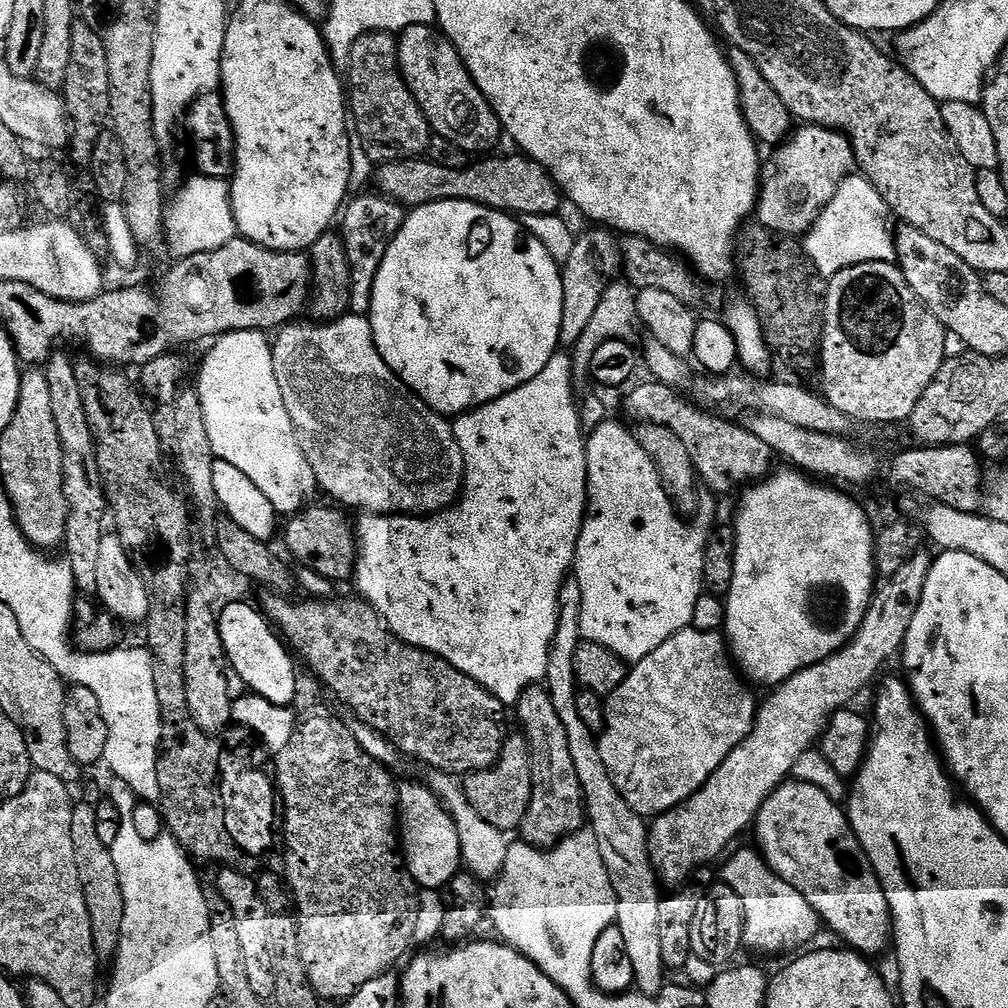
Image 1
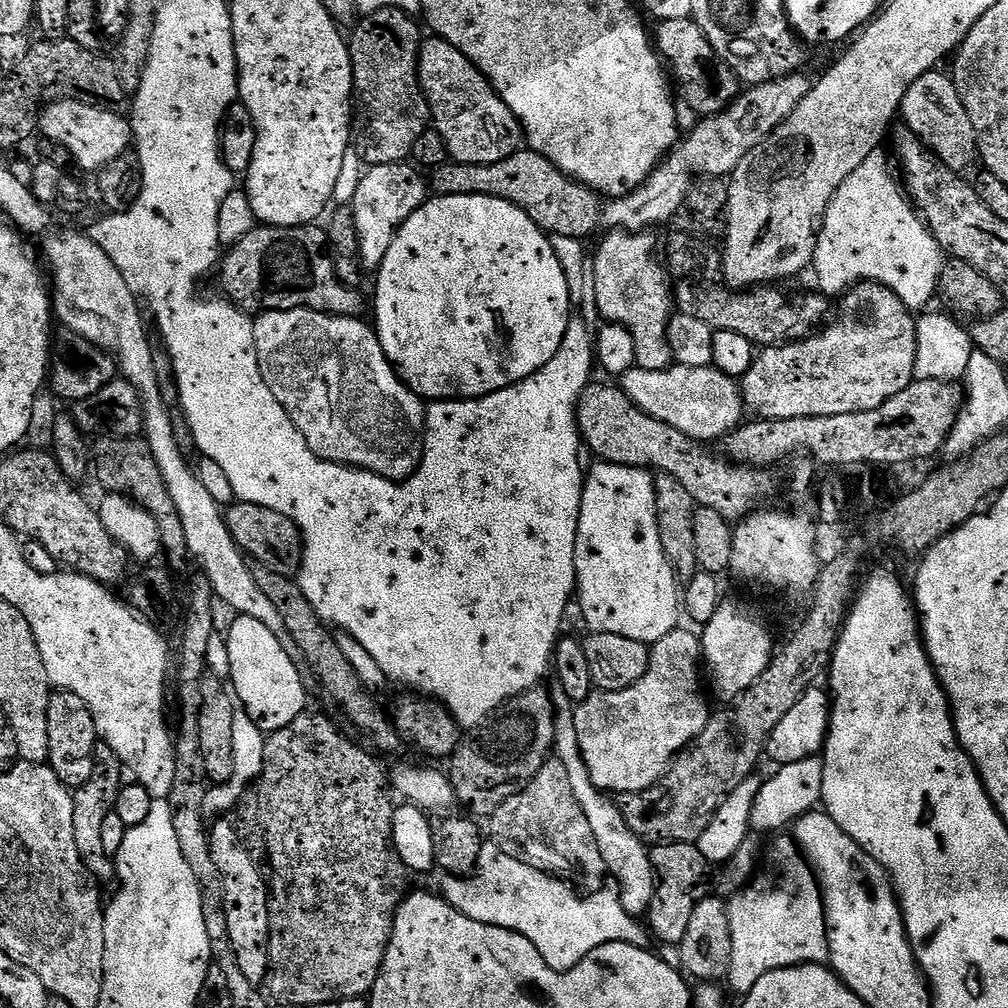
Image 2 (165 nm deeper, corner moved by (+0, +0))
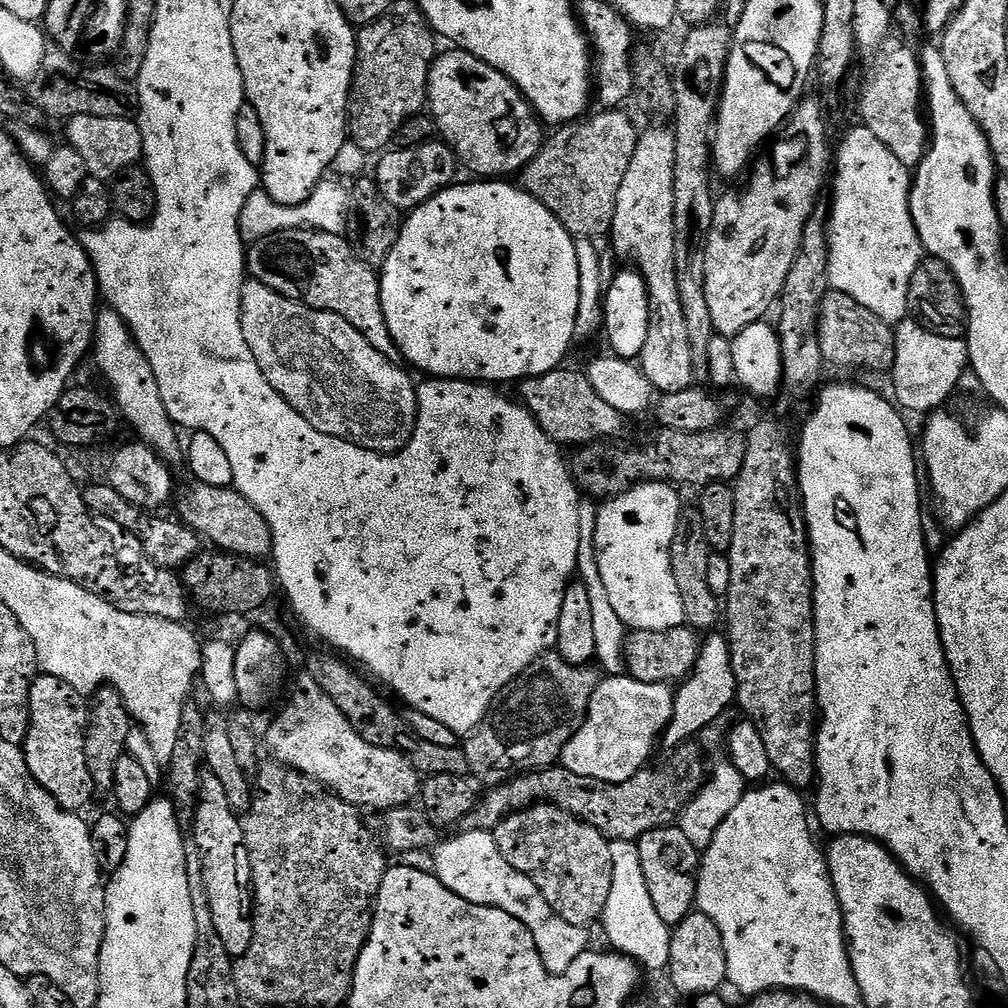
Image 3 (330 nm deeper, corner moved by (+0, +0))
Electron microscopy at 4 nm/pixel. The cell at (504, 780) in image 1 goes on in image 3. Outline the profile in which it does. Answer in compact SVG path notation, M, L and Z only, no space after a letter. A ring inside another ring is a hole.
M549 650L538 657L517 680L511 680L488 709L484 721L463 741L471 779L476 782L481 780L484 786L495 786L505 784L513 776L520 776L524 772L538 772L542 768L553 767L559 761L566 742L578 734L586 718L590 698L602 679L601 673L595 670L592 666L574 666L566 662L559 652Z

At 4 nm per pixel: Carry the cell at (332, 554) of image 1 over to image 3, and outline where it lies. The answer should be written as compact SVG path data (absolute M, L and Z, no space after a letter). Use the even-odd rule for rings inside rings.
M193 483L193 488L180 500L179 519L187 524L197 536L213 544L213 549L224 554L245 556L247 560L267 561L272 554L272 531L250 506L250 502L235 487L219 488L206 484Z

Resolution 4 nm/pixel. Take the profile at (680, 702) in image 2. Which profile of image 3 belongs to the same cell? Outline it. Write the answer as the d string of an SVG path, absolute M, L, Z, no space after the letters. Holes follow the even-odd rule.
M612 674L607 678L601 679L600 685L594 690L594 694L590 698L590 706L586 718L582 722L582 726L578 730L578 734L574 734L574 738L570 738L570 742L566 742L566 746L562 750L559 758L559 763L566 770L570 770L573 774L582 774L582 778L598 778L607 784L617 784L618 782L626 782L626 778L634 778L634 774L638 774L640 769L649 763L648 760L652 756L652 751L655 750L656 744L658 748L658 741L663 737L664 730L667 728L672 711L674 710L674 692L667 684L647 684L646 682L638 682L632 679L627 674Z

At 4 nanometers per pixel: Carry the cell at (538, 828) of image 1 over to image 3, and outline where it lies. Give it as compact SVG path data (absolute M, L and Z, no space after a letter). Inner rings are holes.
M543 803L512 813L492 833L502 858L530 877L563 921L586 928L601 919L612 886L612 859L610 842L600 831Z

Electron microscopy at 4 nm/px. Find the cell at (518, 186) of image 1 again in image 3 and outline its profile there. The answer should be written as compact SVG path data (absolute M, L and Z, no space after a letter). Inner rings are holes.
M600 110L597 116L591 116L557 127L553 131L556 133L545 139L538 155L518 176L519 187L538 198L538 202L542 202L542 206L546 206L546 210L550 210L550 214L554 214L554 218L558 218L574 238L607 237L611 233L614 210L618 206L618 190L622 187L622 178L626 178L626 170L630 170L638 139L638 127L624 110Z

